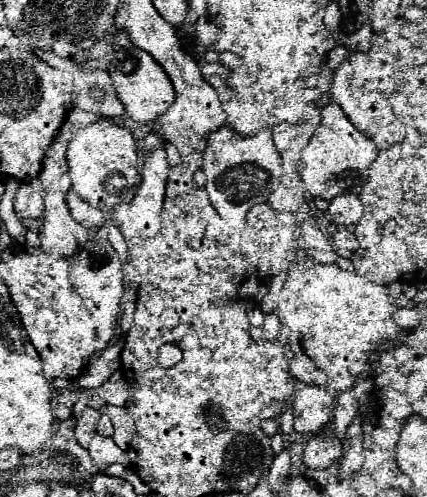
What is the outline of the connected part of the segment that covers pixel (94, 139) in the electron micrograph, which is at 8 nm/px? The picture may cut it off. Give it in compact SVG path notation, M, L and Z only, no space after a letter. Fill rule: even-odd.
M102 119L96 123L90 123L82 129L78 129L74 133L74 139L68 145L68 175L72 181L74 191L92 207L114 207L116 203L120 203L126 195L128 189L132 189L138 183L138 175L140 175L140 161L136 155L136 145L132 135L114 121ZM114 173L120 173L126 181L126 187L120 191L114 191L112 187L106 187L106 179Z

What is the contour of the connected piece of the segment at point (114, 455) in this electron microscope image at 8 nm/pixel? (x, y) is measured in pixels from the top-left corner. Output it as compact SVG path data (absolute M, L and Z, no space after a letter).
M100 433L94 435L88 451L92 455L92 461L98 467L102 467L102 469L112 465L112 463L126 463L126 453L114 443L114 439L112 437L104 437Z

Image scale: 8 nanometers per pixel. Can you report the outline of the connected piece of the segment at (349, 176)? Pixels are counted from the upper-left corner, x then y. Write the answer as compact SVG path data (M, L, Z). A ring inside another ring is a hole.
M328 103L322 113L322 123L316 129L314 139L306 145L302 151L302 163L300 163L300 175L306 185L306 191L312 197L332 201L336 193L354 193L360 195L362 187L366 185L368 167L378 157L378 147L358 133L358 129L352 125L352 121L342 113L342 109L334 103Z

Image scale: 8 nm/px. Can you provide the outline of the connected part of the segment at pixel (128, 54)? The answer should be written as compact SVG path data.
M136 47L116 49L112 55L112 61L110 61L110 67L108 67L108 75L112 79L116 97L120 99L120 103L124 107L124 115L128 119L132 119L134 123L148 123L152 119L158 119L172 105L174 91L164 75L164 71L150 55L146 55L144 51L140 51Z

